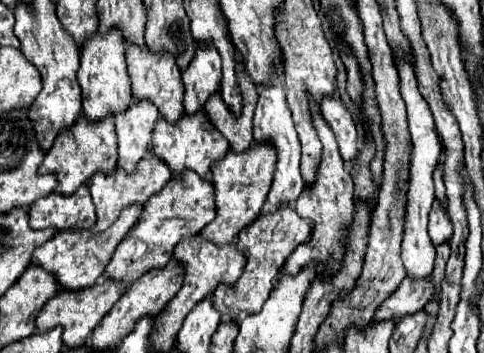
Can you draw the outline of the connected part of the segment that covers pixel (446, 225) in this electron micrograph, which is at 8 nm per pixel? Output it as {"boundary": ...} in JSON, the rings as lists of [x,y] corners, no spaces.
{"boundary":[[[434,201],[432,211],[430,211],[430,223],[428,223],[428,235],[432,243],[440,245],[452,235],[452,231],[454,231],[454,225],[452,225],[452,219],[448,217],[448,209],[442,209],[442,205]]]}

